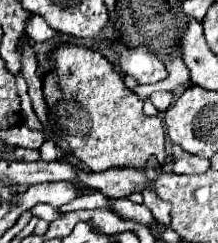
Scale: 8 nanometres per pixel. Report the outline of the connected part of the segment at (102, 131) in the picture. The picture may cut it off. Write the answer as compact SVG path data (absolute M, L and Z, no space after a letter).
M61 43L51 49L47 61L55 63L41 77L49 129L69 143L69 153L89 171L111 167L143 169L153 155L159 163L165 163L165 129L161 119L151 119L143 113L143 101L125 87L123 77L99 51Z

